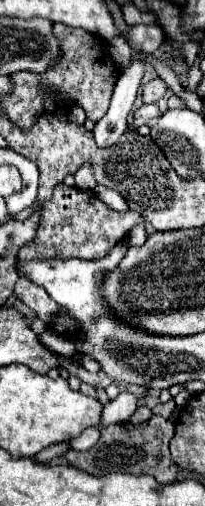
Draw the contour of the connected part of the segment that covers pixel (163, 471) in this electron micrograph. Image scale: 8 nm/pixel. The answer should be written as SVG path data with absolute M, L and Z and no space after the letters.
M153 416L141 426L129 424L111 424L101 430L99 442L87 452L69 450L65 458L71 466L85 470L93 476L105 476L111 472L129 472L129 474L149 474L161 484L171 484L177 476L177 464L169 454L169 442L175 434L175 424L163 416Z

